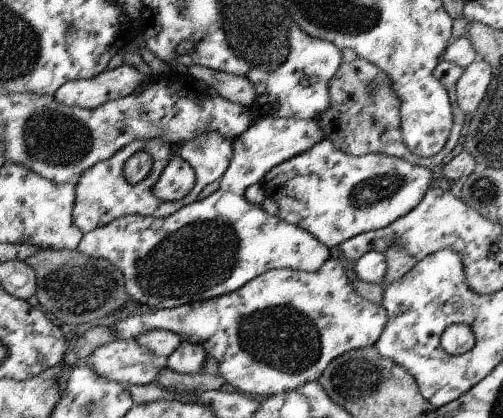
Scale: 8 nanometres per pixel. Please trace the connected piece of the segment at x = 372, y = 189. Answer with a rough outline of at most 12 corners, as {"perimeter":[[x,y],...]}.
{"perimeter":[[327,137],[259,181],[330,250],[412,211],[432,170]]}

